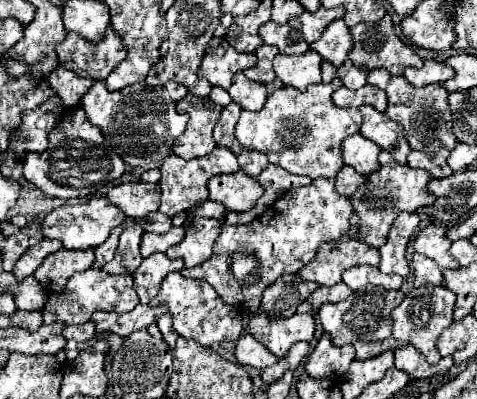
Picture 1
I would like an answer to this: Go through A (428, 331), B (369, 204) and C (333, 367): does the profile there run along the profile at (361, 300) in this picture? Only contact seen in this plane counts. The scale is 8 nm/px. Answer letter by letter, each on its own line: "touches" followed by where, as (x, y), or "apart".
A: touches (391, 315)
B: apart
C: touches (332, 340)

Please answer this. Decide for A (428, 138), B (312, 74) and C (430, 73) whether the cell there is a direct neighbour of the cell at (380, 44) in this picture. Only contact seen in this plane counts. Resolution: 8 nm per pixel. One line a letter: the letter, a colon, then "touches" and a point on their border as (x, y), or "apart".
A: touches (387, 70)
B: apart
C: touches (413, 66)

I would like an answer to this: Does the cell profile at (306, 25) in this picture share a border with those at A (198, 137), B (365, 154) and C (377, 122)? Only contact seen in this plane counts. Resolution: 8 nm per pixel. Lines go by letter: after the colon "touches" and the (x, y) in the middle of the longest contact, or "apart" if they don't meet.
A: apart
B: apart
C: apart

